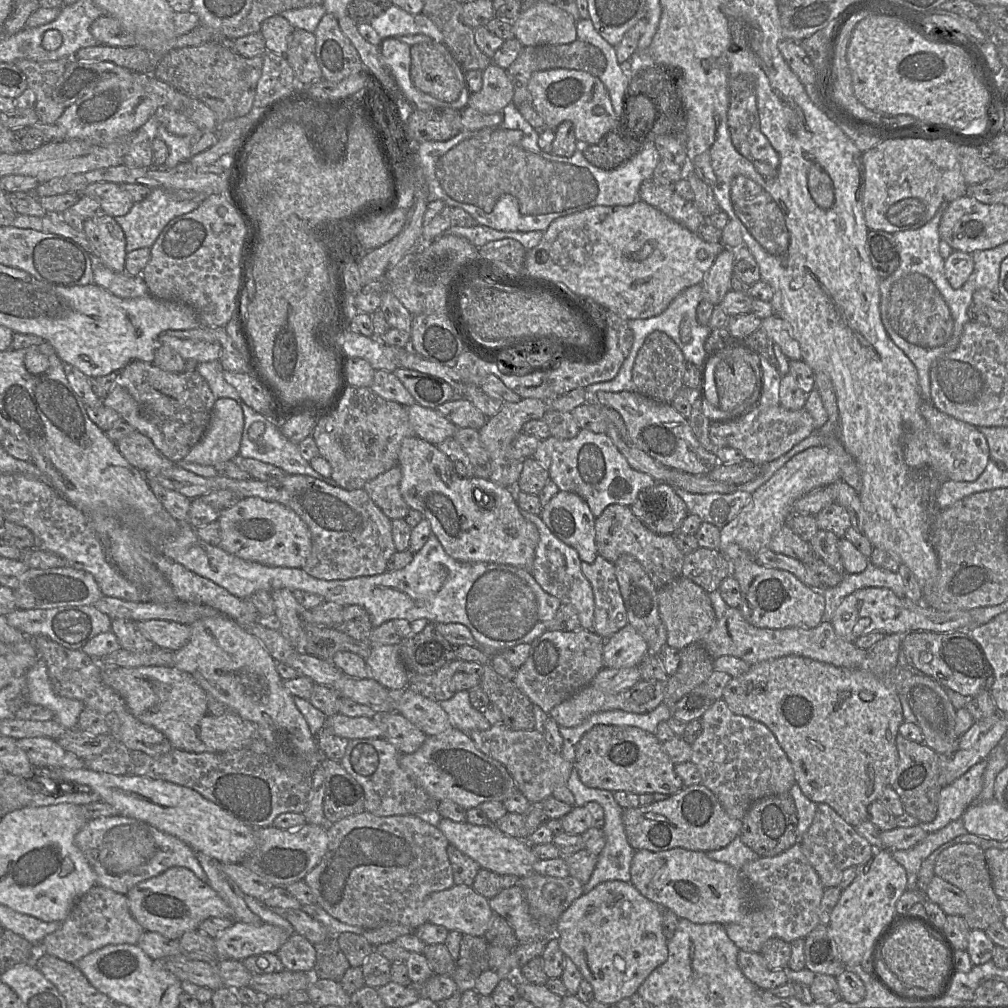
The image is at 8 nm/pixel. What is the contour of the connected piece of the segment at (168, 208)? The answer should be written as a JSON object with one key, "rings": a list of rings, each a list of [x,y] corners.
{"rings":[[[156,188],[141,202],[134,203],[124,216],[115,217],[126,238],[126,254],[141,248],[151,248],[162,230],[174,218],[196,210],[208,196],[200,194],[194,200],[175,200],[164,188]]]}

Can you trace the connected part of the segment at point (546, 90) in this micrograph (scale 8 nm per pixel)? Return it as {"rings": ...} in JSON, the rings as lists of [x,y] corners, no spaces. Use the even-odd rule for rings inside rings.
{"rings":[[[549,69],[534,72],[528,83],[533,105],[537,113],[544,120],[546,129],[556,129],[563,121],[573,123],[575,136],[579,144],[597,144],[603,136],[610,132],[617,124],[609,93],[599,77],[588,72],[575,69]]]}

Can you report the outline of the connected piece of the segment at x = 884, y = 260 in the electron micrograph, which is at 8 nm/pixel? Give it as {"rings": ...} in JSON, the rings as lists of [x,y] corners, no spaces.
{"rings":[[[869,230],[866,251],[880,279],[890,276],[899,266],[899,254],[892,233]]]}

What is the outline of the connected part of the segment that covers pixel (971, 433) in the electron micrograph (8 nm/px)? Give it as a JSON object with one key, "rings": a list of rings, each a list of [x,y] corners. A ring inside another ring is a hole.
{"rings":[[[923,401],[920,412],[926,422],[925,430],[908,430],[902,439],[904,460],[911,467],[928,467],[935,470],[944,480],[975,481],[990,461],[987,440],[980,430],[938,410],[931,401]]]}

